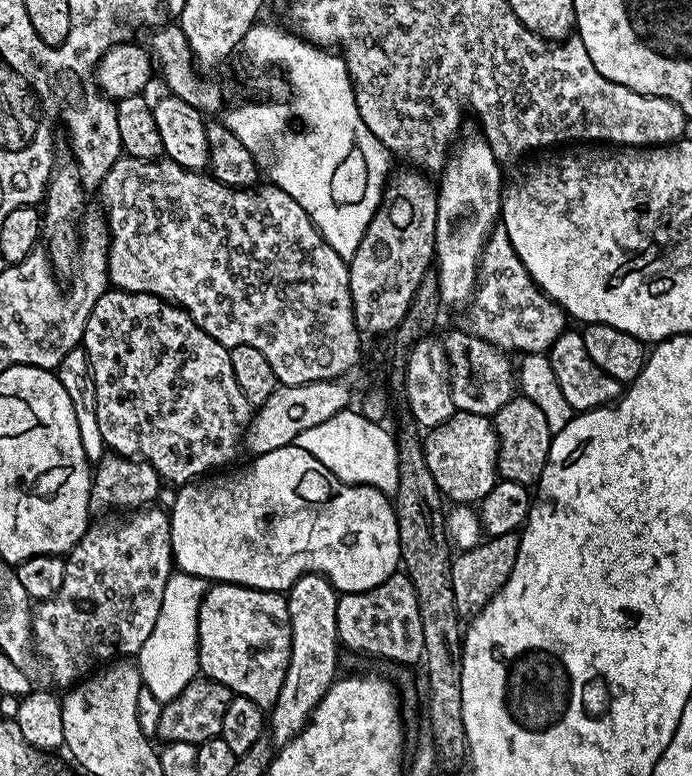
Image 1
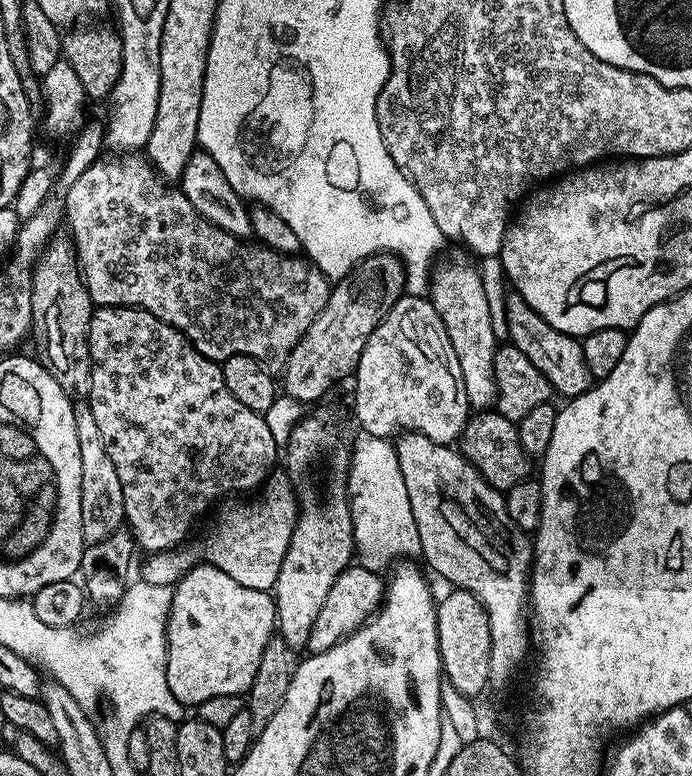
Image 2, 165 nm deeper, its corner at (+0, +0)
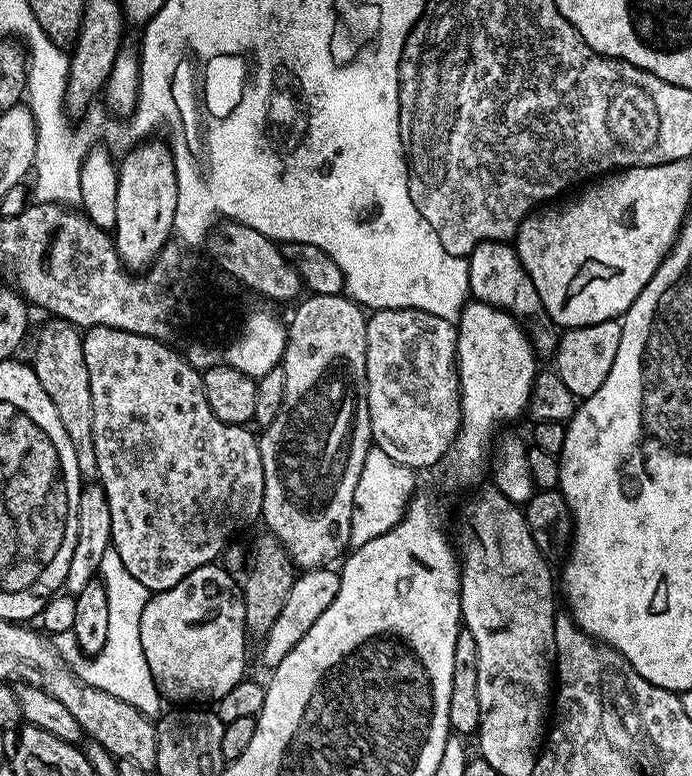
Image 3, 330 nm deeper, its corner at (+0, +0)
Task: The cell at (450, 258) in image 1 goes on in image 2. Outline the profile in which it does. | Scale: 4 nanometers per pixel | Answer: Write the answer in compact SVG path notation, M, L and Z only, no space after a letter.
M464 260L441 263L430 277L430 299L438 318L450 334L450 346L458 354L458 366L462 366L462 382L466 386L466 398L476 410L488 410L496 403L496 379L494 378L494 358L498 347L496 328L492 325L492 304L484 289L484 280L472 264Z

